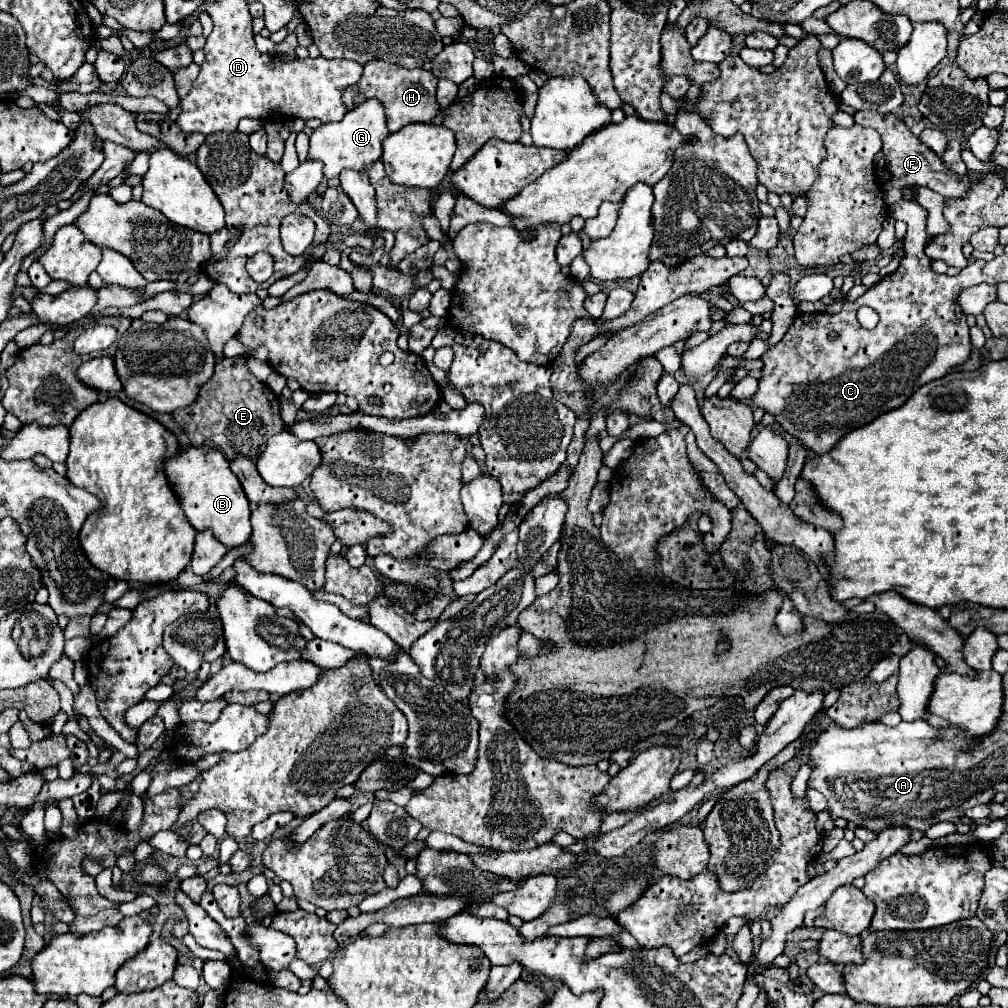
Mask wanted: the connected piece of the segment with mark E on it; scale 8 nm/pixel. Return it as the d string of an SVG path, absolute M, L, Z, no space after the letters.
M245 357L219 359L213 377L201 387L197 401L181 411L175 411L173 417L185 429L189 439L201 439L201 445L209 445L209 449L215 451L219 449L227 457L231 471L239 477L251 505L287 503L299 499L295 489L269 487L257 473L261 449L267 439L283 431L285 425L281 421L281 401L265 383L253 379L245 367Z

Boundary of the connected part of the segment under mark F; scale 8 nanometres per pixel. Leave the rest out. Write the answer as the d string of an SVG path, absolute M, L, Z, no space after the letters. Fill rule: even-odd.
M857 111L855 123L861 127L871 127L871 129L879 131L879 135L883 139L883 153L887 159L887 171L891 173L891 181L885 187L885 203L887 205L893 205L899 201L903 185L923 185L923 187L937 191L943 197L961 197L965 193L965 189L969 187L969 179L963 175L953 175L953 171L949 171L941 163L941 159L927 145L923 145L905 127L905 123L897 115L877 115L877 111L861 111L861 113Z

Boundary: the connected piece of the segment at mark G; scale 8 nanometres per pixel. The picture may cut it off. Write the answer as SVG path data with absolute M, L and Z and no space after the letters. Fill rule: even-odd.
M367 99L361 105L357 105L353 111L349 111L341 121L325 123L313 131L309 161L323 163L323 173L327 179L339 177L343 169L359 171L361 167L365 167L365 163L373 163L381 159L385 137L389 137L389 129L385 125L383 105L377 99Z

